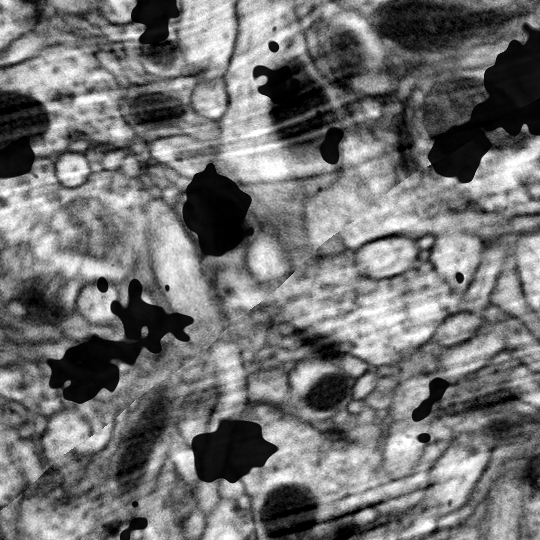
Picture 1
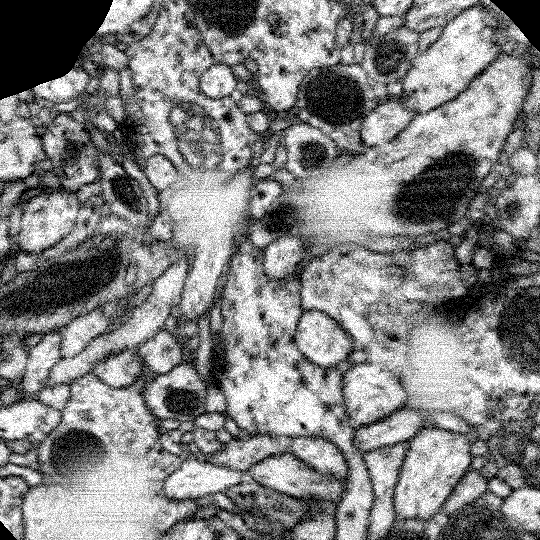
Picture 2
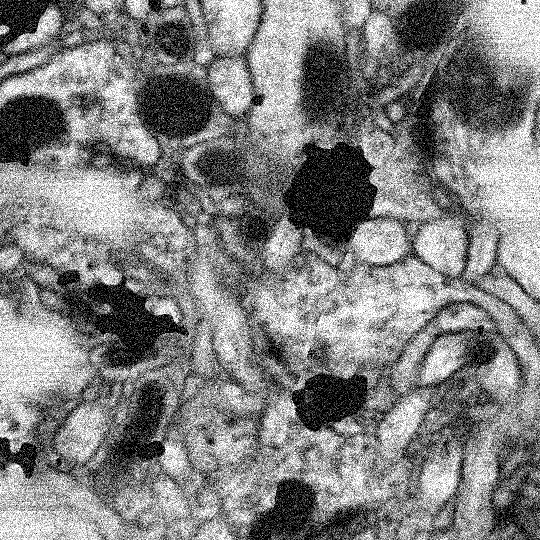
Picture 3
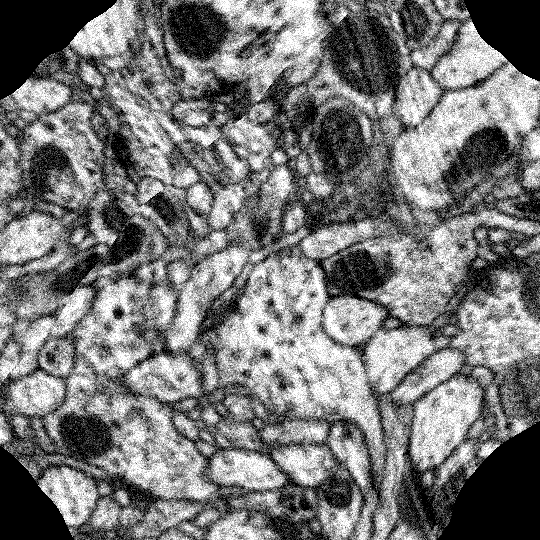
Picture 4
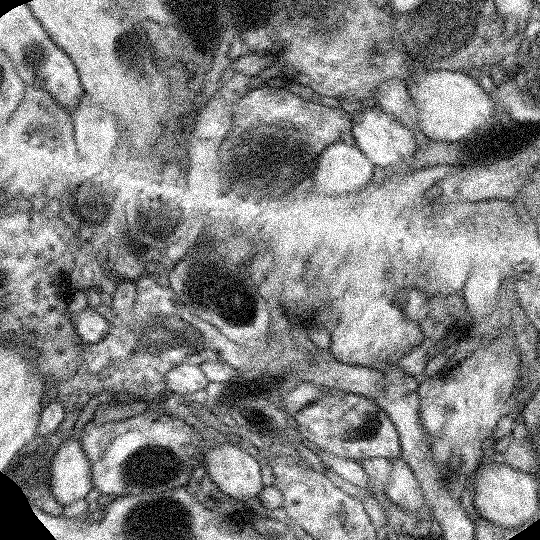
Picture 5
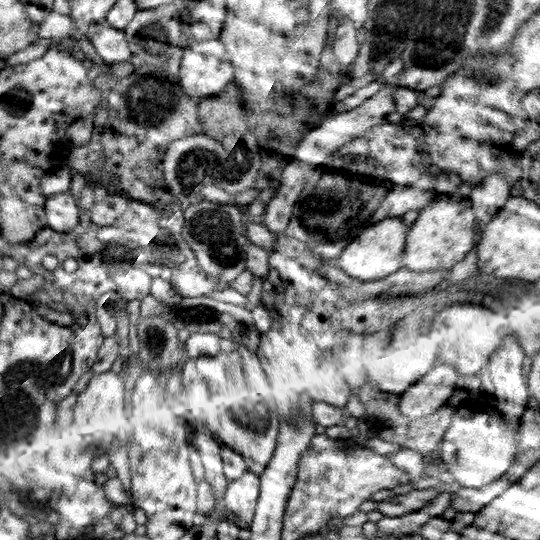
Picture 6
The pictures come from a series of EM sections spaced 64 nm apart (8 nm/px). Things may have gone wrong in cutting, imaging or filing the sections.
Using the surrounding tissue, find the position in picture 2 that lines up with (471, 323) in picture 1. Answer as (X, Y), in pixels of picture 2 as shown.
(333, 460)

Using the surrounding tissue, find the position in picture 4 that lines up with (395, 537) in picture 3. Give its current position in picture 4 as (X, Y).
(148, 535)

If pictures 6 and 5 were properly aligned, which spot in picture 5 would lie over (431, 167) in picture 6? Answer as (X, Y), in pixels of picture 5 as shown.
(324, 100)

